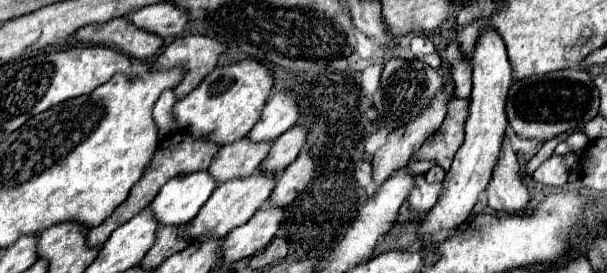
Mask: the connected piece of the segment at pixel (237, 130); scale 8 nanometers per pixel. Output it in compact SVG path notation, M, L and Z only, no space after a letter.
M245 58L233 64L217 66L197 90L175 104L173 114L177 116L179 126L187 128L193 138L207 138L217 144L229 144L247 136L249 130L257 124L271 88L273 72L265 64L253 58Z

